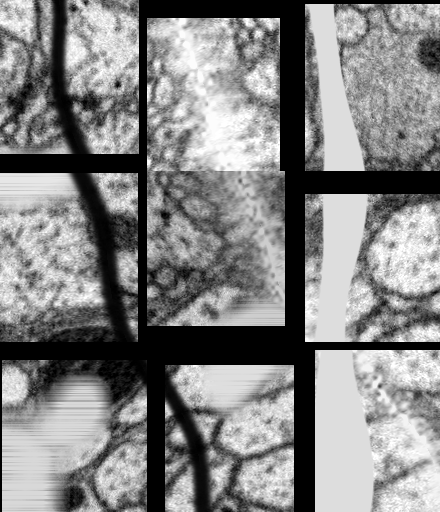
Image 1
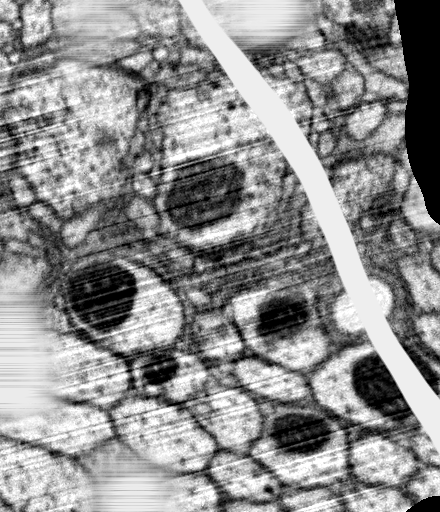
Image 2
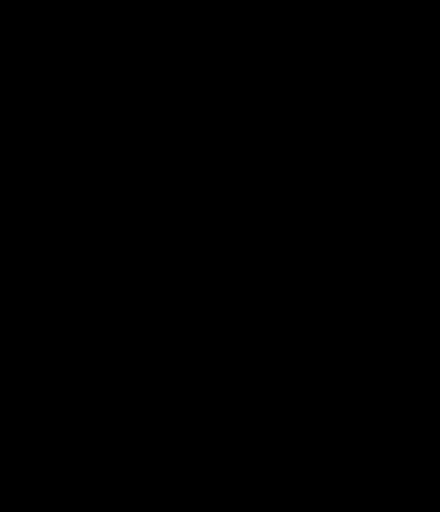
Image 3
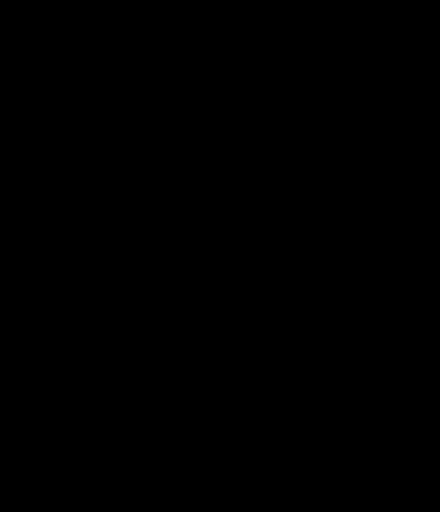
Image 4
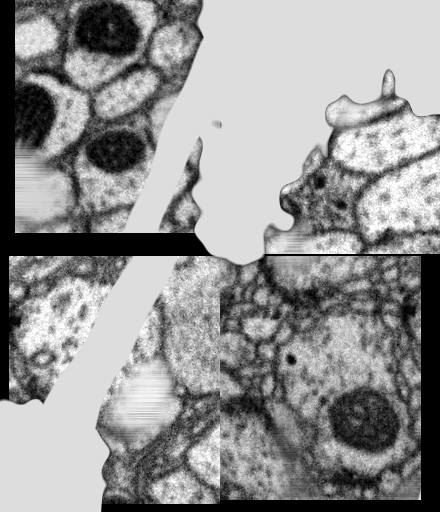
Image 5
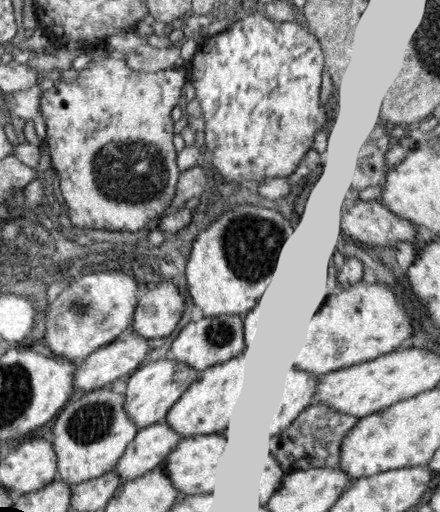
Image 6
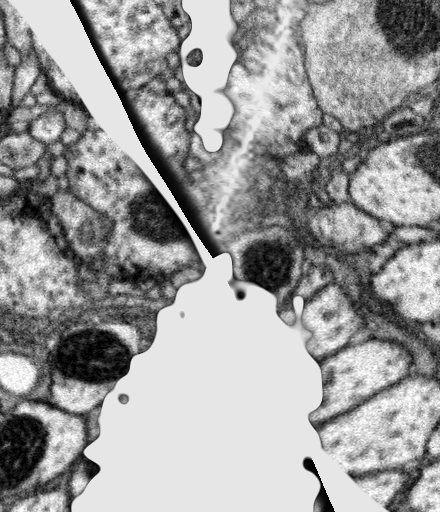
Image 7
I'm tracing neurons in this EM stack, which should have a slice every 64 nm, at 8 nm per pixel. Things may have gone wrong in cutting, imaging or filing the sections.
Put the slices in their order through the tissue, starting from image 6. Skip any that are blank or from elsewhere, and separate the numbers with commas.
6, 2, 5, 7, 1

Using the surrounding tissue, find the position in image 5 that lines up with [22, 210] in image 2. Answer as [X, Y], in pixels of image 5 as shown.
[171, 426]

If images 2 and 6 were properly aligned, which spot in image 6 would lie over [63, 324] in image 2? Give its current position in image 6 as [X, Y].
[341, 287]

